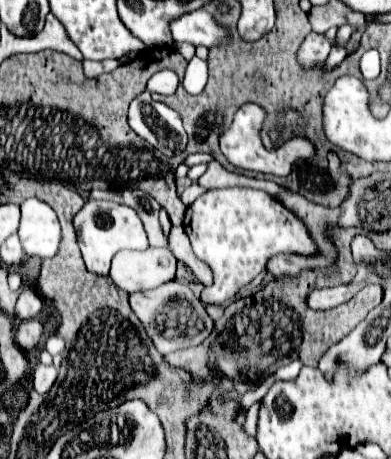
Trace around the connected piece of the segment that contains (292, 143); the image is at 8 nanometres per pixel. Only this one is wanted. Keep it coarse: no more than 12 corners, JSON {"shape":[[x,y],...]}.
{"shape":[[246,103],[220,149],[234,167],[288,175],[296,159],[310,159],[308,139],[264,149],[262,107]]}

